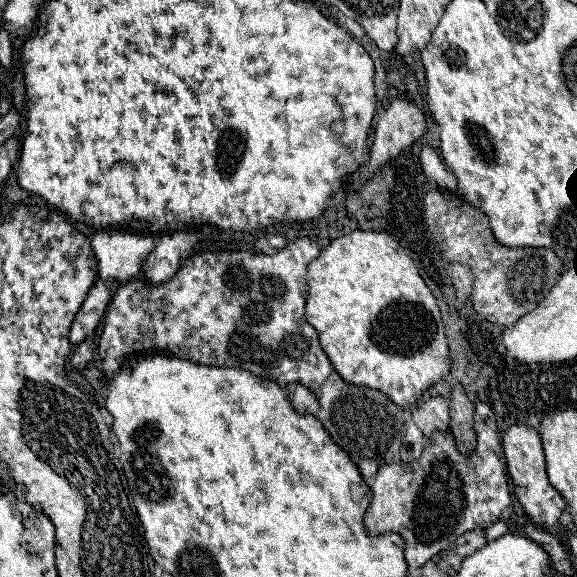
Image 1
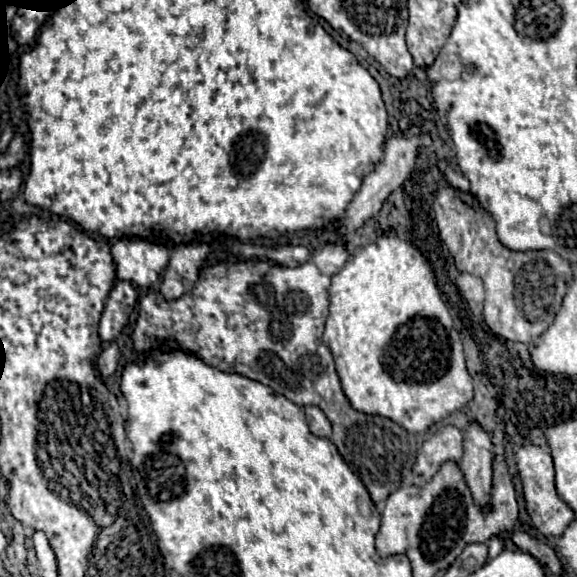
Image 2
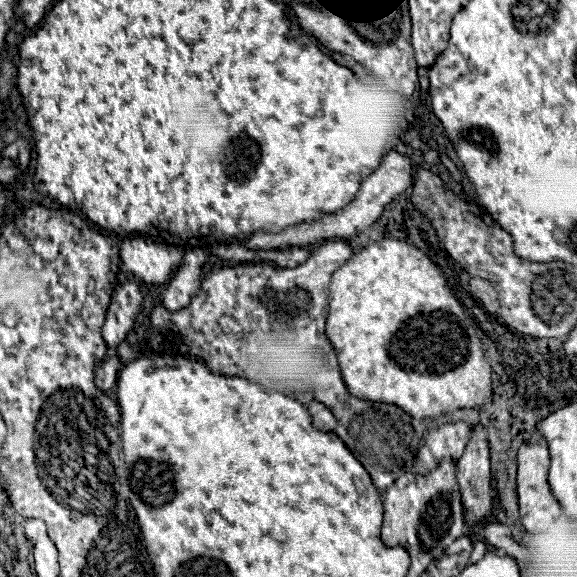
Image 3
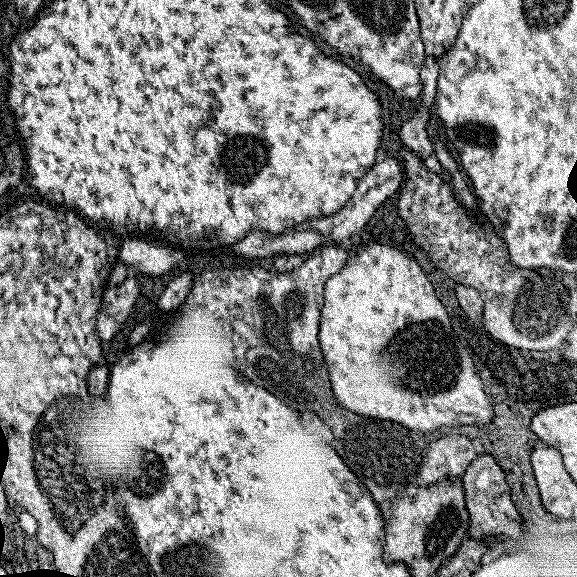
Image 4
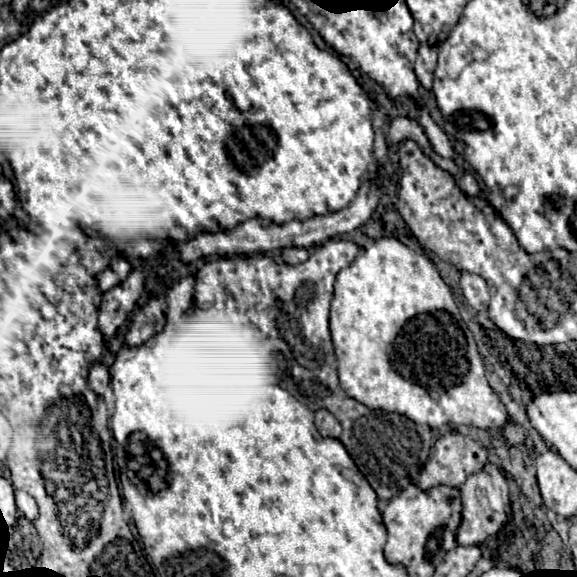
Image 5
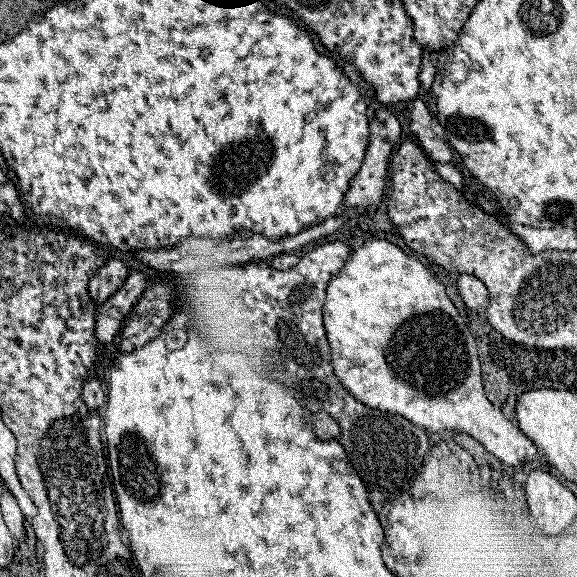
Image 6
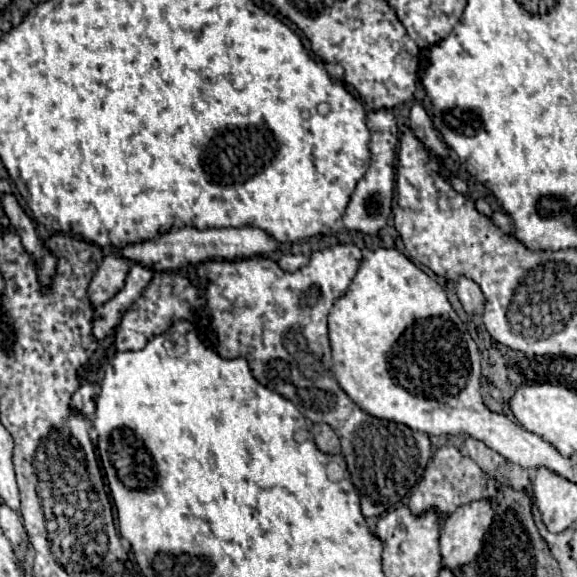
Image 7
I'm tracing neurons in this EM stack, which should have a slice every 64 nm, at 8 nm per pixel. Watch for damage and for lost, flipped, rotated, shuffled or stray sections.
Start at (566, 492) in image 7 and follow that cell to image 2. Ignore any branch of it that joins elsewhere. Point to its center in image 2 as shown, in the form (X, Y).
(551, 516)

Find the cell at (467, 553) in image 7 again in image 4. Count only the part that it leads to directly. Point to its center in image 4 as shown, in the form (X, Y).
(493, 513)

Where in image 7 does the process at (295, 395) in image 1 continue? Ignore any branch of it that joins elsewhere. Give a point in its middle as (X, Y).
(326, 441)

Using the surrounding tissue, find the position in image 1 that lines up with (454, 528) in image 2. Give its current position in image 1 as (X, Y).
(447, 514)

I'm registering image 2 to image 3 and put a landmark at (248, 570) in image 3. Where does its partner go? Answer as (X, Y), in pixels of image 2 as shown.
(253, 563)

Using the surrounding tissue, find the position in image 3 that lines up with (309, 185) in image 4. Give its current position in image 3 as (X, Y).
(310, 183)

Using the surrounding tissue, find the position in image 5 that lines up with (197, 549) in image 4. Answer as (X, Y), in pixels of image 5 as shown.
(210, 558)

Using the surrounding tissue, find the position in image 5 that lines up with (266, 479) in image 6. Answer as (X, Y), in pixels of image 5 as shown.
(274, 472)

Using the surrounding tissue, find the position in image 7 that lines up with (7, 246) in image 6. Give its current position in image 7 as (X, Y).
(6, 248)

